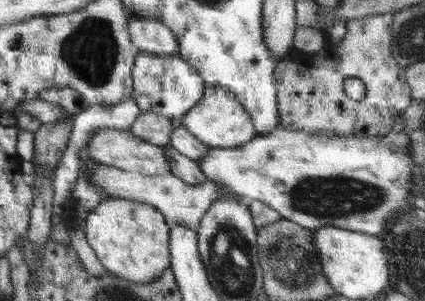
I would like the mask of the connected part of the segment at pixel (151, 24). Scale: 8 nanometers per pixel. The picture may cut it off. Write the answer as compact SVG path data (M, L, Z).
M128 18L128 32L139 53L175 54L178 50L175 34L156 19Z

